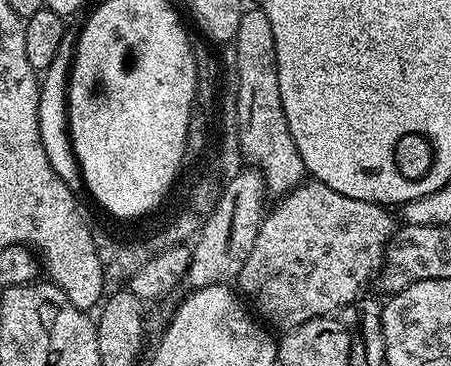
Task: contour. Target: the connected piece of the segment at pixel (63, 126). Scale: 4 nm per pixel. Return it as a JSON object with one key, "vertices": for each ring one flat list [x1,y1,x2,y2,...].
{"vertices":[[71,29,65,31,54,60,42,74,39,103,39,131,43,147,47,152,47,159,55,173,59,173,59,179,75,193,84,190,81,167,78,165,77,155,73,152,73,143,68,130,68,81,73,56,76,54,77,36,78,34]]}

